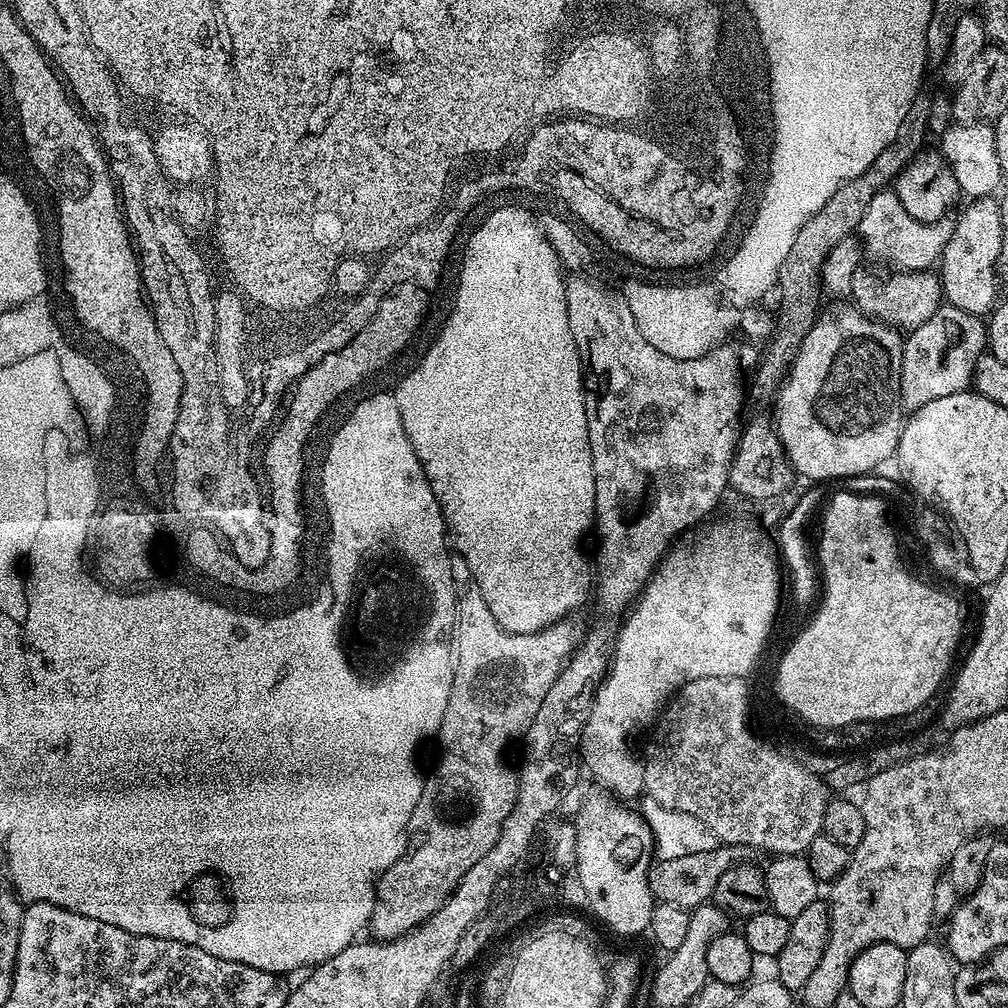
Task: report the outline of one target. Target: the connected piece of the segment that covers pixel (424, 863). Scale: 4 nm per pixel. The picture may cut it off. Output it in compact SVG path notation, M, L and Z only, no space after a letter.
M472 604L472 608L484 608L484 612L472 612L472 620L458 620L460 622L460 633L456 636L460 640L460 660L457 663L459 671L456 672L454 686L450 690L450 702L446 706L446 714L440 723L438 733L440 757L437 758L432 773L430 771L427 773L424 789L419 798L419 809L421 810L415 813L412 827L408 829L408 847L402 854L402 858L398 858L398 862L391 864L381 874L380 882L376 886L376 901L374 902L374 910L370 921L370 932L373 932L376 935L373 937L380 942L397 940L407 935L408 932L412 932L415 928L419 928L421 924L426 923L447 902L449 896L456 891L458 882L466 874L466 870L470 870L470 866L474 866L474 862L478 862L478 858L482 858L482 854L486 854L486 850L490 850L490 846L494 846L494 842L498 842L498 836L502 834L502 824L506 822L507 815L510 814L518 794L518 782L516 781L518 768L514 760L508 757L512 752L512 743L515 740L517 743L523 737L524 731L530 726L530 722L534 722L534 714L538 714L538 706L542 706L547 692L550 691L550 686L554 686L554 678L558 678L558 674L564 669L564 665L568 663L573 652L576 651L576 647L583 640L586 631L585 625L580 625L576 621L577 617L570 615L554 622L548 628L543 628L540 632L514 634L513 632L507 632L502 626L498 626L498 618L494 618L494 614L490 614L490 606Z

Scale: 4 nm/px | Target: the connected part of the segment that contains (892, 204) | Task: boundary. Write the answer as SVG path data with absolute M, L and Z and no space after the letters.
M883 190L874 194L866 212L862 216L858 229L858 240L863 251L868 252L876 260L889 264L889 269L901 272L921 272L933 267L944 253L946 242L950 242L950 234L954 234L956 221L951 215L943 216L927 224L918 222L918 218L910 218L906 206L896 197L895 191Z

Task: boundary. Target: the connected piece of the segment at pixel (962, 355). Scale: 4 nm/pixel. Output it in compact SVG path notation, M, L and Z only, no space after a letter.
M941 306L922 326L911 329L904 341L900 371L900 402L909 413L917 412L934 398L967 392L976 374L976 364L985 355L988 330L985 321L966 310Z

